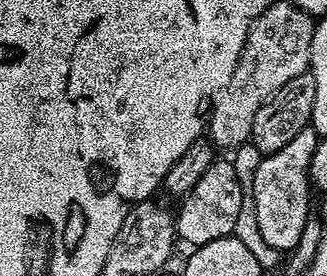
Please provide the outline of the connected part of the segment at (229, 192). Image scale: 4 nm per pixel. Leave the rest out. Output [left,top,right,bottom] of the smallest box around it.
[176,159,244,246]

